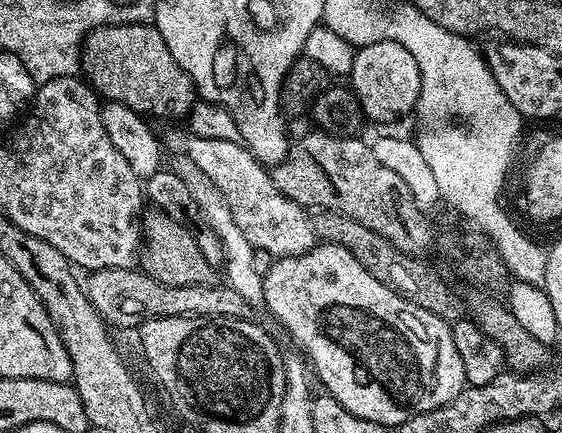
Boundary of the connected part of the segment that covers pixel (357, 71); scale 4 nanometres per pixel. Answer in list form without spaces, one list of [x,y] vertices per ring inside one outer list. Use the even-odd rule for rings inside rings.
[[[372,42],[355,51],[352,70],[348,73],[348,84],[354,89],[365,119],[379,120],[386,124],[409,112],[411,115],[417,109],[420,98],[420,66],[400,42]]]

